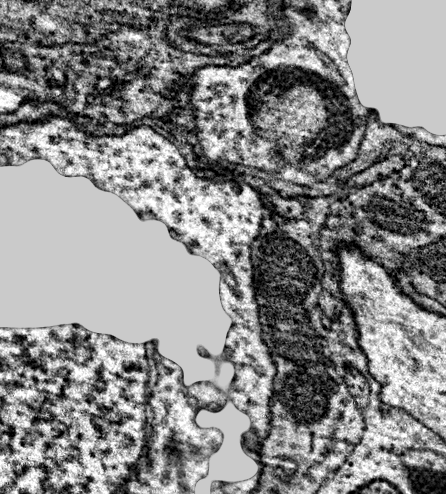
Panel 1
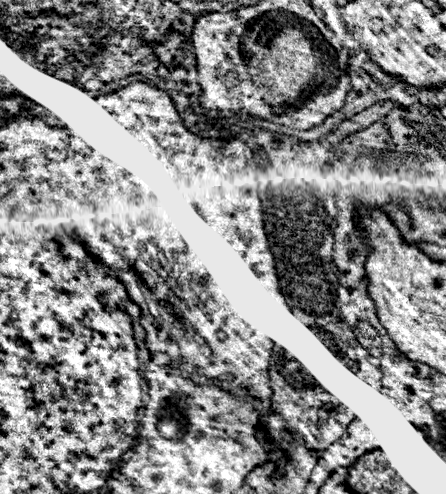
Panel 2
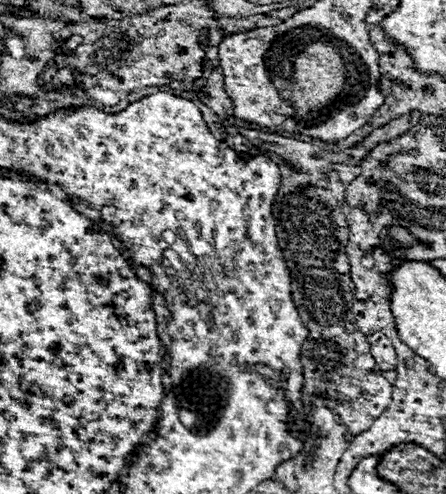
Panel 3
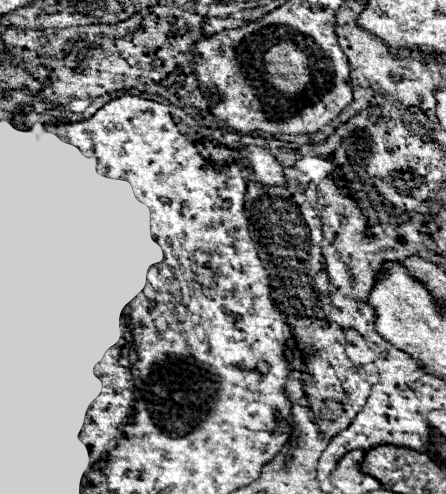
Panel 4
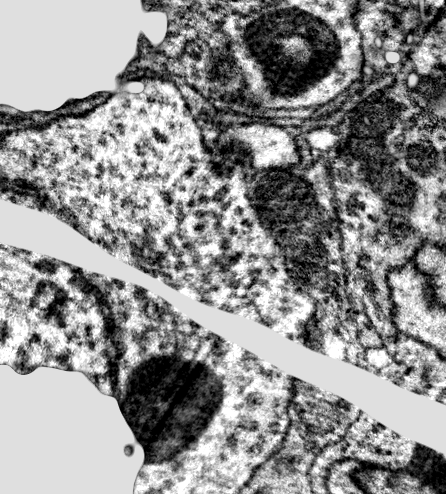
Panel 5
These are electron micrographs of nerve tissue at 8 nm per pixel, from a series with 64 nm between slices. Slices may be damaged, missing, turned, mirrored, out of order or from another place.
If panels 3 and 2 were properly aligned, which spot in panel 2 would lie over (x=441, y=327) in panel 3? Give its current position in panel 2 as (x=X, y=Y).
(x=426, y=319)

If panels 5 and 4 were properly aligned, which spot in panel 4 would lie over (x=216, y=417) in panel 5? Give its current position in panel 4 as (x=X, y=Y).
(x=227, y=407)

